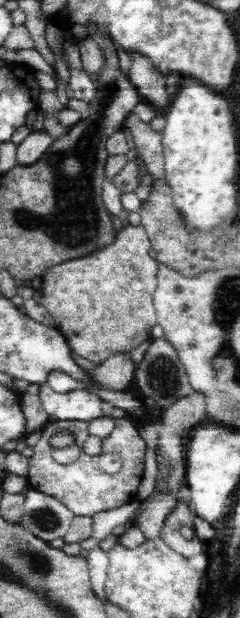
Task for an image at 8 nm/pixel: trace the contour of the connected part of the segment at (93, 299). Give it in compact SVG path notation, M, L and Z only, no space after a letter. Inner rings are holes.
M129 224L116 232L116 240L107 248L91 256L65 261L45 271L37 298L53 316L56 327L78 356L99 365L111 355L133 351L141 343L152 339L151 329L158 323L153 303L153 292L158 283L157 262L151 259L149 249L150 241L145 228L141 224Z

